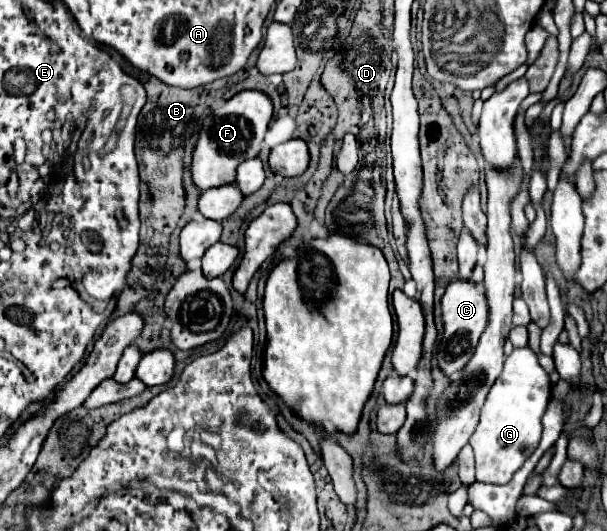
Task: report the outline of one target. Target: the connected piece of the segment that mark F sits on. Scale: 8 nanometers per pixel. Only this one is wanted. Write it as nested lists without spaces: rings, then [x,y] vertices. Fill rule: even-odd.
[[[241,91],[235,97],[231,97],[225,105],[215,109],[203,121],[199,141],[193,151],[193,165],[191,165],[193,183],[201,191],[231,183],[237,175],[239,163],[259,155],[259,147],[271,117],[273,117],[273,103],[271,97],[263,91]]]

